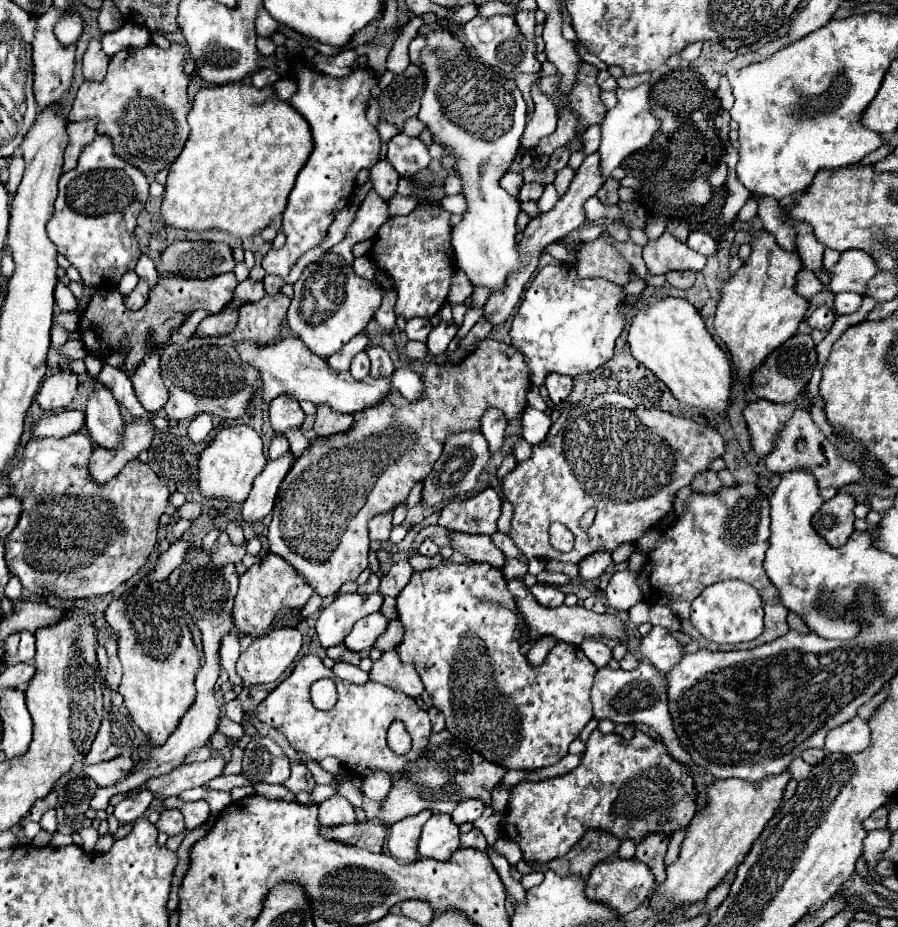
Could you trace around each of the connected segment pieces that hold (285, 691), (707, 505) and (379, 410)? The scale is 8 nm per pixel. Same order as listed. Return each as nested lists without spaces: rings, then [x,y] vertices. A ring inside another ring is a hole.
[[[305,654],[295,664],[291,676],[285,678],[273,692],[269,692],[269,696],[259,704],[257,718],[269,726],[279,728],[287,736],[291,746],[307,754],[309,760],[321,762],[323,758],[333,756],[341,760],[341,764],[349,768],[349,772],[361,778],[379,770],[387,770],[389,776],[399,776],[405,762],[421,756],[431,736],[431,722],[427,710],[421,710],[413,698],[371,680],[357,686],[335,678],[339,692],[337,706],[329,712],[321,712],[311,704],[309,698],[309,686],[319,678],[335,678],[335,674],[325,668],[317,654]],[[395,720],[403,722],[411,736],[413,746],[405,756],[391,752],[387,746],[387,730]]]
[[[739,484],[731,488],[723,486],[711,496],[691,494],[685,500],[685,510],[673,520],[669,528],[663,530],[661,538],[647,554],[645,566],[637,574],[637,586],[643,592],[643,602],[667,606],[679,618],[681,632],[687,634],[693,642],[699,642],[699,648],[707,650],[747,650],[785,636],[785,632],[789,630],[787,608],[781,604],[779,594],[763,568],[765,552],[769,548],[769,522],[769,500],[755,484]],[[729,578],[743,580],[759,590],[765,608],[763,634],[751,642],[727,646],[711,644],[705,638],[693,638],[693,626],[689,622],[691,602],[707,586]]]
[[[491,338],[479,342],[477,350],[473,350],[459,364],[447,364],[443,360],[425,362],[421,380],[425,390],[419,400],[409,402],[403,400],[399,392],[391,392],[387,402],[375,404],[375,408],[365,408],[363,412],[355,412],[355,422],[347,432],[327,438],[313,438],[305,454],[295,460],[295,466],[289,470],[279,488],[273,508],[273,522],[269,524],[267,534],[269,552],[287,560],[295,572],[307,580],[313,592],[323,598],[333,596],[341,584],[357,580],[357,576],[367,568],[367,522],[377,514],[393,510],[409,496],[413,484],[431,472],[449,434],[479,430],[481,416],[489,406],[503,410],[507,420],[513,420],[527,406],[525,394],[529,390],[529,366],[523,354],[519,354],[513,346]]]

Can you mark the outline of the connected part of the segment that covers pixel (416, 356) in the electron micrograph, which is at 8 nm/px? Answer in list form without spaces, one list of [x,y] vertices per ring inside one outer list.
[[[407,342],[405,356],[411,360],[423,360],[427,356],[427,344],[425,342]]]

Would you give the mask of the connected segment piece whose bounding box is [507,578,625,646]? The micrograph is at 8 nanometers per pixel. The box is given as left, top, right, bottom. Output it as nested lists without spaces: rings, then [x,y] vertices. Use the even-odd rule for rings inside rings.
[[[513,578],[507,582],[507,588],[511,592],[511,596],[515,598],[517,602],[517,608],[529,628],[527,632],[527,638],[529,640],[537,640],[541,636],[553,636],[555,640],[559,642],[569,642],[569,644],[575,644],[579,646],[583,642],[583,638],[593,638],[593,636],[607,636],[607,638],[613,638],[613,640],[623,640],[625,638],[625,632],[623,632],[623,624],[617,620],[615,614],[595,614],[583,606],[557,606],[557,608],[543,608],[529,592],[529,588]]]

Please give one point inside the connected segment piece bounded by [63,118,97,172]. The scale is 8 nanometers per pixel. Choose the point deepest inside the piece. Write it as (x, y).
(81, 133)

